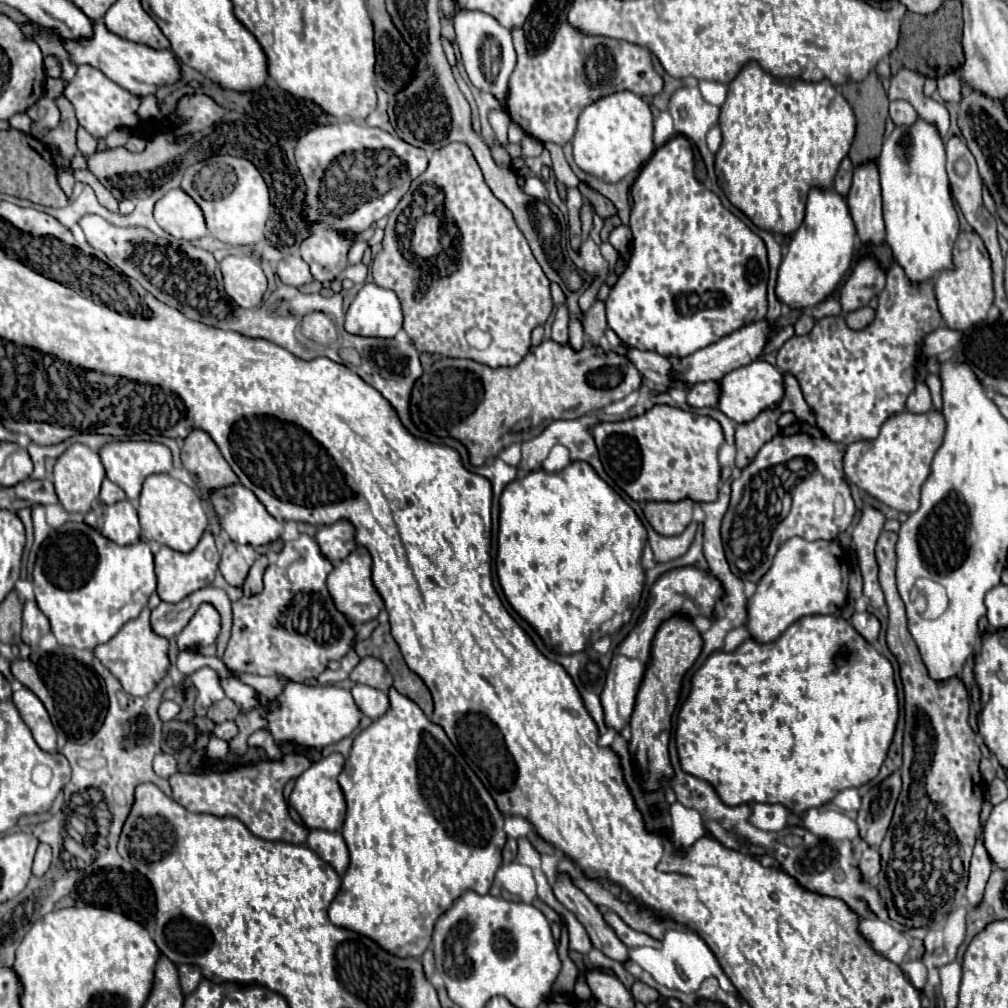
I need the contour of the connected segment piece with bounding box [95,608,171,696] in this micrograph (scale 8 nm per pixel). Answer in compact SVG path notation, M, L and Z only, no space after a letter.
M145 608L137 620L127 622L109 642L95 648L95 656L103 662L105 668L121 682L121 686L133 696L147 696L157 688L157 684L167 676L169 660L169 642L163 636L157 636L149 624L151 610Z

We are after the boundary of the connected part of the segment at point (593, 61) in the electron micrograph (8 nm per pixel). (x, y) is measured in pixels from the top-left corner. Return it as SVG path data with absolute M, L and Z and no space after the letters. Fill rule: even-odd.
M563 24L561 30L557 30L551 46L539 56L527 56L525 36L521 28L513 32L513 42L517 50L517 68L509 80L509 116L513 122L517 122L527 134L537 138L539 142L549 140L549 142L565 146L575 134L577 116L581 114L581 110L603 96L629 90L637 96L653 98L663 90L663 78L653 68L651 52L639 44L613 40L613 38L601 38L601 36L579 36L567 24Z

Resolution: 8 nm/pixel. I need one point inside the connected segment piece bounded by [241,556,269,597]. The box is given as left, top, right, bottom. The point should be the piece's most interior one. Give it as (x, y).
(253, 583)

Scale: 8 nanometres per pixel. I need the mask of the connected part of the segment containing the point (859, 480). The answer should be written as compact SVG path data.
M929 410L925 414L899 412L881 426L875 440L861 440L847 446L843 466L849 482L859 490L877 498L879 502L895 508L897 512L911 514L919 508L921 486L931 474L931 460L943 442L945 420L941 412Z

